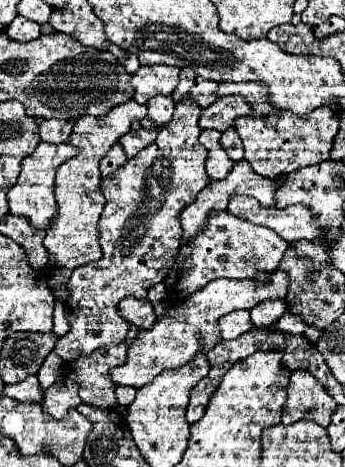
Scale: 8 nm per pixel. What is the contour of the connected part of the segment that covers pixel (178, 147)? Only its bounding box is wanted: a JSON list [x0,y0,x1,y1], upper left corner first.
[55,98,209,362]

